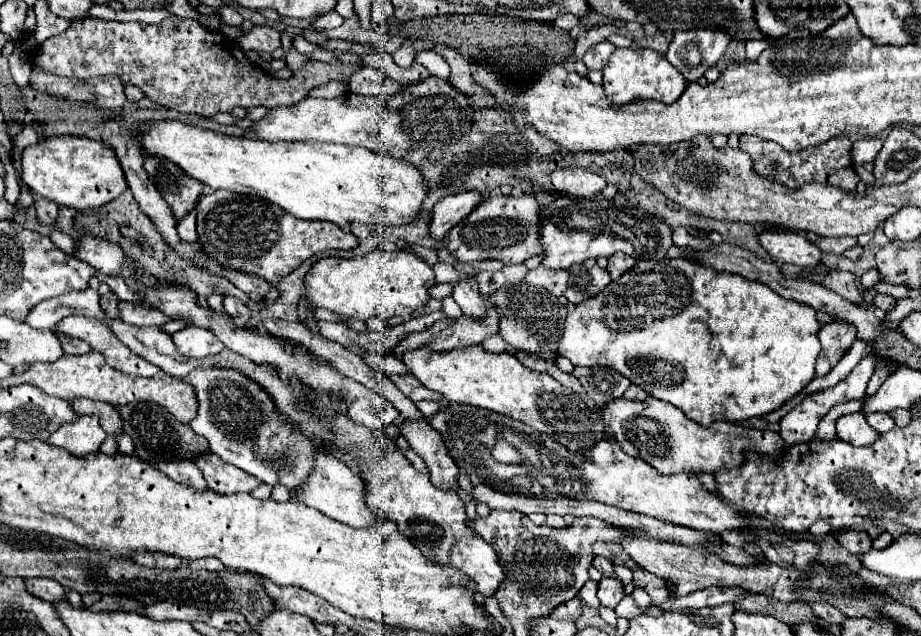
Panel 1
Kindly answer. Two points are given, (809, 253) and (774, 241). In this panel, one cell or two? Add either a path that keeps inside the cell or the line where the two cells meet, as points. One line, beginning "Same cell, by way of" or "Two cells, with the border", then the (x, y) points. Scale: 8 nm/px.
Same cell, by way of (793, 249)

